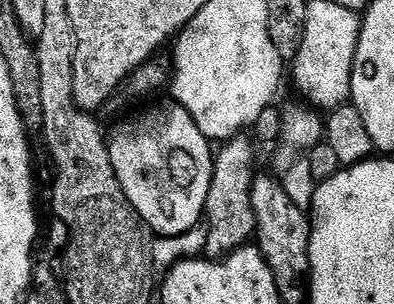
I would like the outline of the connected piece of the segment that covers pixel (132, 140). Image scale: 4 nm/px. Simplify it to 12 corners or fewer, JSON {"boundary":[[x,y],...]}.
{"boundary":[[175,101],[107,135],[154,236],[202,222],[214,148]]}

